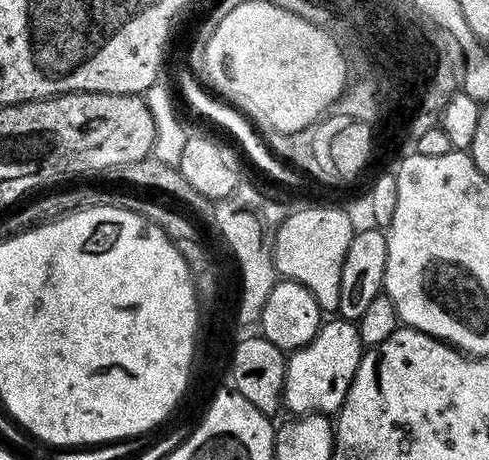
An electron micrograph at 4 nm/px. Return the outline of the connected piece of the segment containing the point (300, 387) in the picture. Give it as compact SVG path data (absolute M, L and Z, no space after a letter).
M340 316L322 321L317 335L306 346L288 355L285 364L285 392L283 406L290 415L336 415L345 402L351 388L351 380L361 363L363 347L356 322L348 322Z

